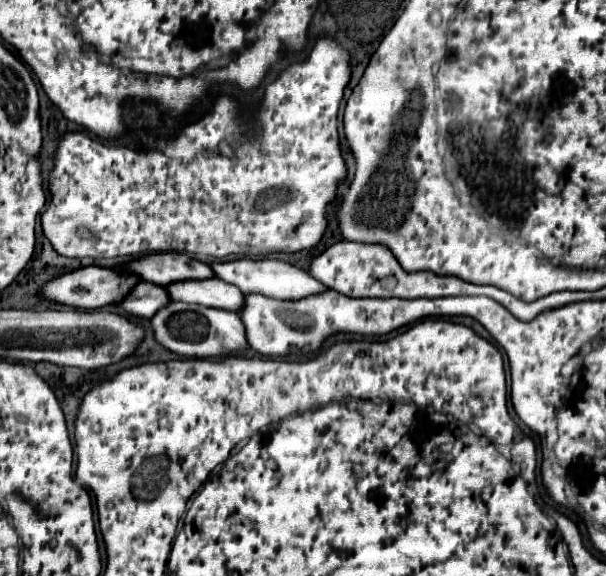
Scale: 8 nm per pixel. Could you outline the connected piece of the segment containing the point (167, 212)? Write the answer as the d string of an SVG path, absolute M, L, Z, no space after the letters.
M320 37L306 59L296 61L288 65L274 83L266 85L264 99L260 101L254 119L256 125L248 126L240 119L240 111L244 105L236 97L220 95L206 115L200 119L188 123L176 137L159 137L159 127L162 124L144 120L137 143L135 145L108 145L100 139L94 139L86 135L86 131L66 131L58 143L54 167L50 171L48 189L50 189L50 205L42 213L42 231L46 239L52 243L52 247L64 255L64 257L92 257L92 259L104 259L104 257L128 257L128 255L150 255L150 253L190 253L190 255L208 255L214 259L224 259L228 255L246 255L254 259L265 258L276 252L295 253L302 249L312 249L320 243L328 219L326 211L338 197L340 183L346 181L348 169L342 159L340 151L340 137L338 137L338 109L340 101L344 97L344 89L350 83L352 77L352 63L350 63L350 51L340 47L330 37Z

